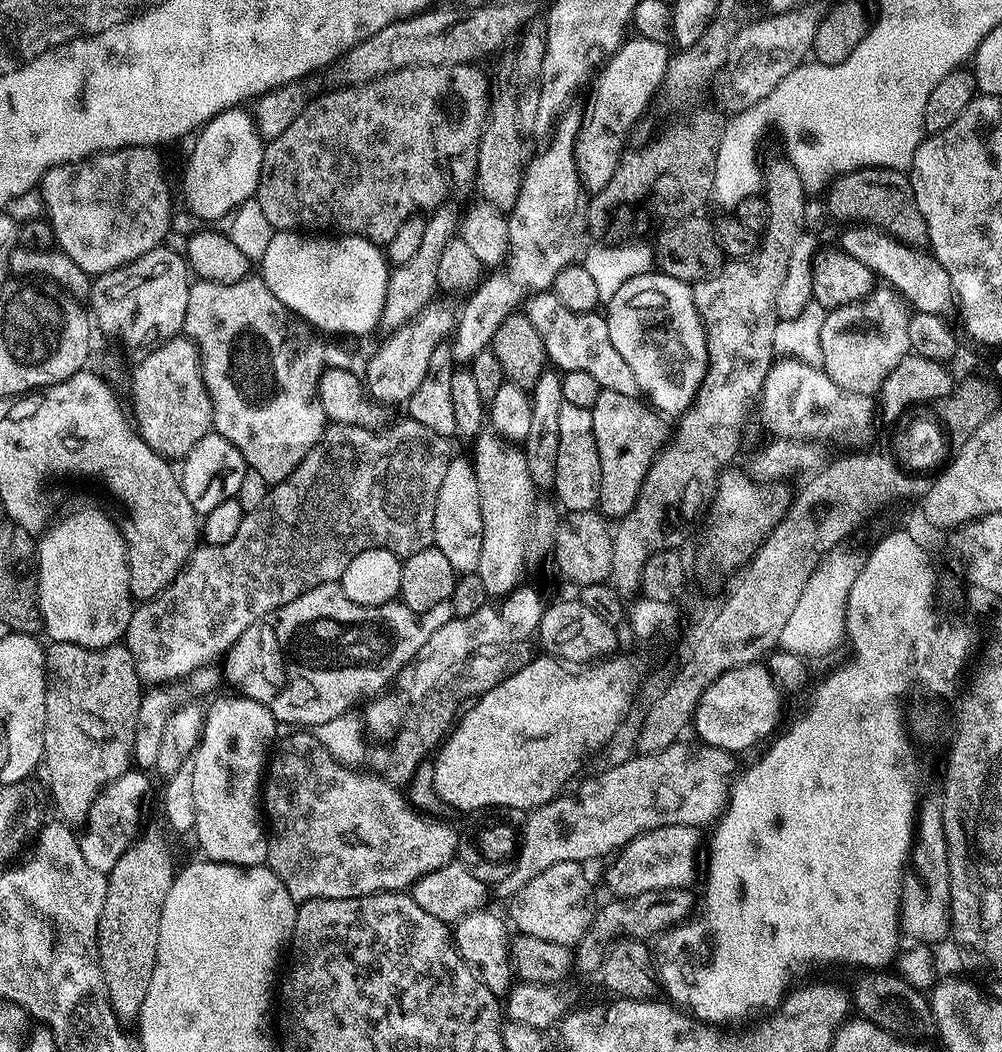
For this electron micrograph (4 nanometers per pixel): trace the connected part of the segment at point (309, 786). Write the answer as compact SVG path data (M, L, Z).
M292 730L284 741L281 739L275 745L270 756L270 763L266 768L266 779L262 784L262 812L266 817L268 831L268 859L266 867L277 876L286 886L290 898L297 902L313 900L314 898L358 898L369 896L375 892L399 892L411 889L416 880L426 874L438 870L442 866L453 863L456 847L461 837L448 824L435 820L432 816L423 816L406 797L401 789L392 784L383 775L375 776L372 772L359 772L359 767L349 766L337 760L318 742L318 738L308 730Z

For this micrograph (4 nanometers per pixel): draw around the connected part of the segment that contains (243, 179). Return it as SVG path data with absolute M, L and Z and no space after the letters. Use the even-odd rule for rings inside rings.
M240 106L226 109L199 129L195 137L196 145L184 174L184 196L189 210L204 222L216 222L212 220L220 220L224 215L225 219L256 195L265 141L256 128L253 113L244 110Z

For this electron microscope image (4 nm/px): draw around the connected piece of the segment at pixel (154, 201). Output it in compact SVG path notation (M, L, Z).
M155 147L112 148L109 152L95 152L94 155L85 157L84 160L73 160L71 164L54 166L50 170L46 170L46 174L40 179L38 191L44 203L44 216L54 230L59 251L70 254L70 258L74 258L74 262L78 262L78 266L82 266L82 270L87 276L95 278L110 270L118 270L122 266L142 258L142 254L161 247L167 241L164 239L167 238L168 231L172 228L172 192L168 189L167 178L164 177L164 164L156 152L159 151Z

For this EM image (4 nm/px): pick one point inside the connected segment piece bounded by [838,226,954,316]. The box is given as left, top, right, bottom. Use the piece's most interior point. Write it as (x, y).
(913, 272)

